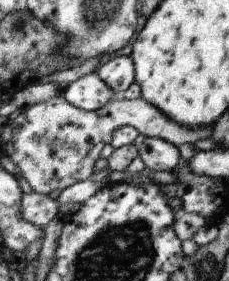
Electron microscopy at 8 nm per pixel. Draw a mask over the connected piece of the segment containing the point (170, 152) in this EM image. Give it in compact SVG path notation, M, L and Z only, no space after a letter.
M146 137L140 145L140 157L152 172L174 172L182 162L178 146L163 138Z

